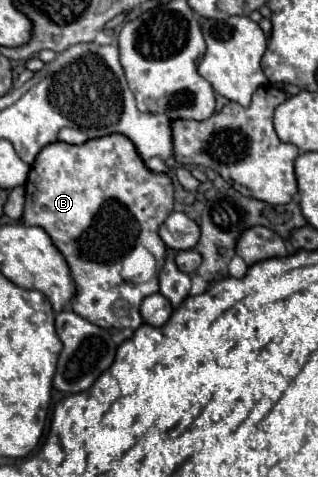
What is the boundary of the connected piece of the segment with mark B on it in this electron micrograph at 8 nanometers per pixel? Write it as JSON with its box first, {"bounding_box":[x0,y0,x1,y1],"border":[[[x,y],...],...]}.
{"bounding_box":[22,135,174,329],"border":[[[108,135],[90,139],[82,145],[68,145],[60,141],[46,145],[32,163],[24,189],[26,207],[22,223],[42,227],[70,267],[70,275],[76,285],[76,295],[70,301],[70,309],[104,329],[138,329],[142,325],[140,303],[144,297],[156,293],[158,285],[134,285],[124,281],[120,275],[120,261],[134,245],[144,245],[156,257],[158,269],[162,269],[166,245],[158,235],[158,227],[166,221],[174,207],[174,187],[170,177],[146,169],[134,143],[128,137]]]}

